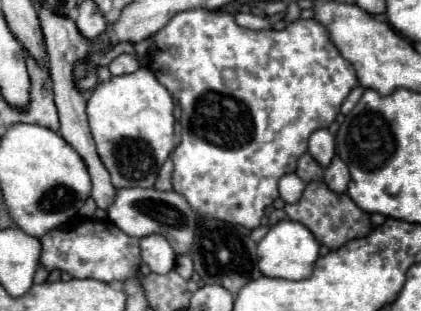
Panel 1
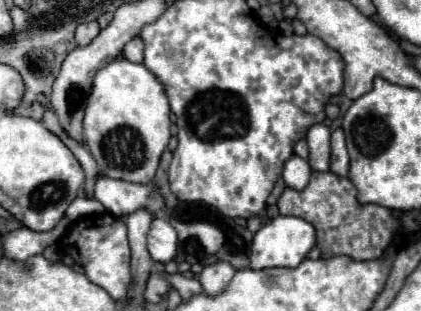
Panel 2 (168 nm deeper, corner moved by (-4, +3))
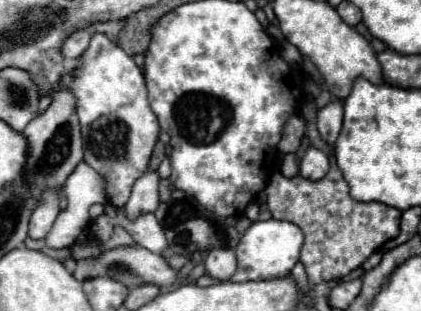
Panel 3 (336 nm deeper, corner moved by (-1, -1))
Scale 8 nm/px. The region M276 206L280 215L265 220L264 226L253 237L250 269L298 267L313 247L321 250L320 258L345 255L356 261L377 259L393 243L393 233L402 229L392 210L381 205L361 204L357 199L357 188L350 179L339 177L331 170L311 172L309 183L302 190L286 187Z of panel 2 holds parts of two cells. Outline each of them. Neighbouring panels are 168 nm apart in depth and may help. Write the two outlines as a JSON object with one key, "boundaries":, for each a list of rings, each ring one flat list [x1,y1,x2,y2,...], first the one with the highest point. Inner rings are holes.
{"boundaries":[[[331,170,311,172,309,183,302,190,286,187,276,206,280,215,300,217,313,225,320,258,345,255,356,261,377,259,393,243,393,233,402,229,392,210,381,205,361,204,357,199,357,188,350,179,339,177]],[[279,215,272,220,265,220,250,245,249,268,255,270,270,268,294,268,308,258,309,252,316,247,317,237,313,225,300,217]]]}

